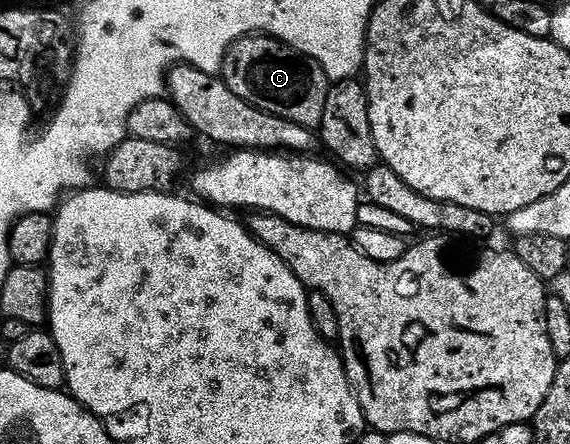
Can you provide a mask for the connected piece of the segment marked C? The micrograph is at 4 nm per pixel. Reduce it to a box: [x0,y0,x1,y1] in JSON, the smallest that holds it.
[219,36,330,129]

